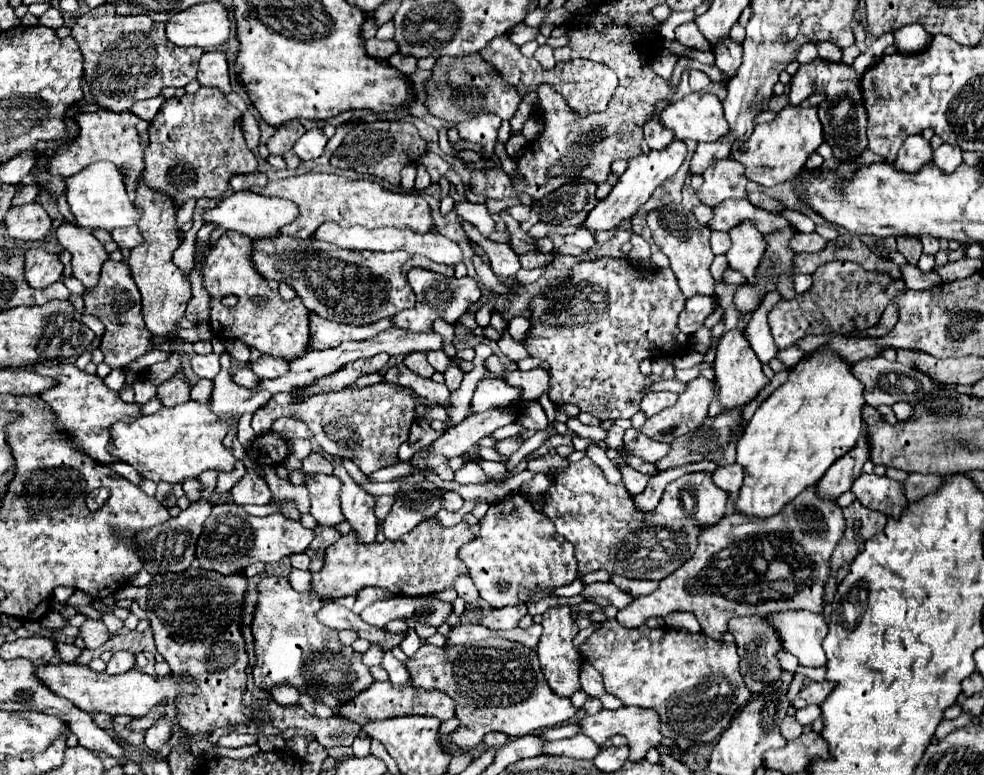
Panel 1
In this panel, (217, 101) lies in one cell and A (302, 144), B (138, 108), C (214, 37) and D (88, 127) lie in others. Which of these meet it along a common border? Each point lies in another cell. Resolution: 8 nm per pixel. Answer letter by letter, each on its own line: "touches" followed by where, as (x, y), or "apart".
A: apart
B: touches (158, 110)
C: apart
D: touches (145, 149)

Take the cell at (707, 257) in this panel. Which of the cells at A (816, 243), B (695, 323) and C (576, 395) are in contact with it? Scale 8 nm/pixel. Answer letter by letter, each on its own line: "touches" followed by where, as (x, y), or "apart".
A: apart
B: touches (703, 295)
C: touches (678, 283)

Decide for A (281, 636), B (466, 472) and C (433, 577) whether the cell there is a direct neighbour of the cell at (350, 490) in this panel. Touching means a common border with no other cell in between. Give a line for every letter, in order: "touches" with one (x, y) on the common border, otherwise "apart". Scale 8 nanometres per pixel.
A: apart
B: apart
C: touches (358, 542)

